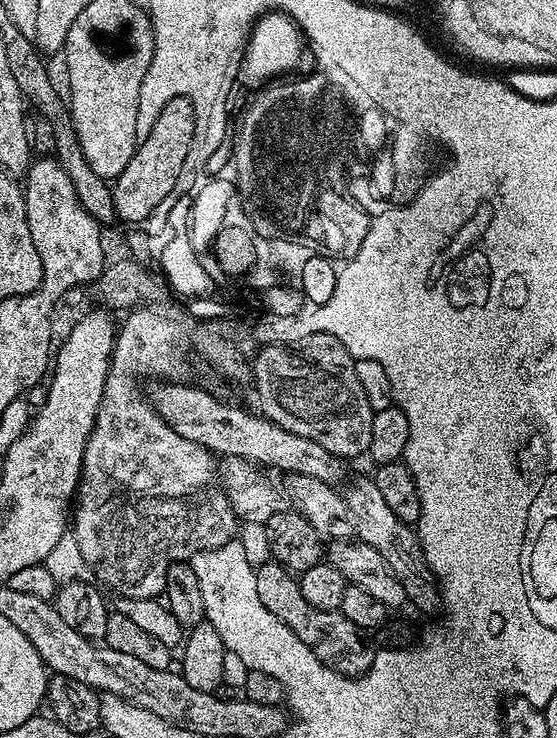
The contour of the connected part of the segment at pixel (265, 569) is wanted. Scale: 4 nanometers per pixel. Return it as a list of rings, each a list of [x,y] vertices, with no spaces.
[[[267,563],[256,568],[258,598],[262,598],[262,606],[266,606],[270,614],[274,614],[283,624],[290,626],[290,630],[294,630],[294,634],[298,634],[298,638],[302,638],[302,642],[306,642],[306,646],[314,650],[318,662],[322,662],[330,670],[351,677],[368,672],[374,652],[373,649],[368,649],[362,629],[354,626],[354,622],[350,622],[350,618],[346,618],[341,611],[316,610],[314,606],[310,606],[310,602],[306,602],[306,598],[302,596],[300,581],[295,575],[281,564]]]

